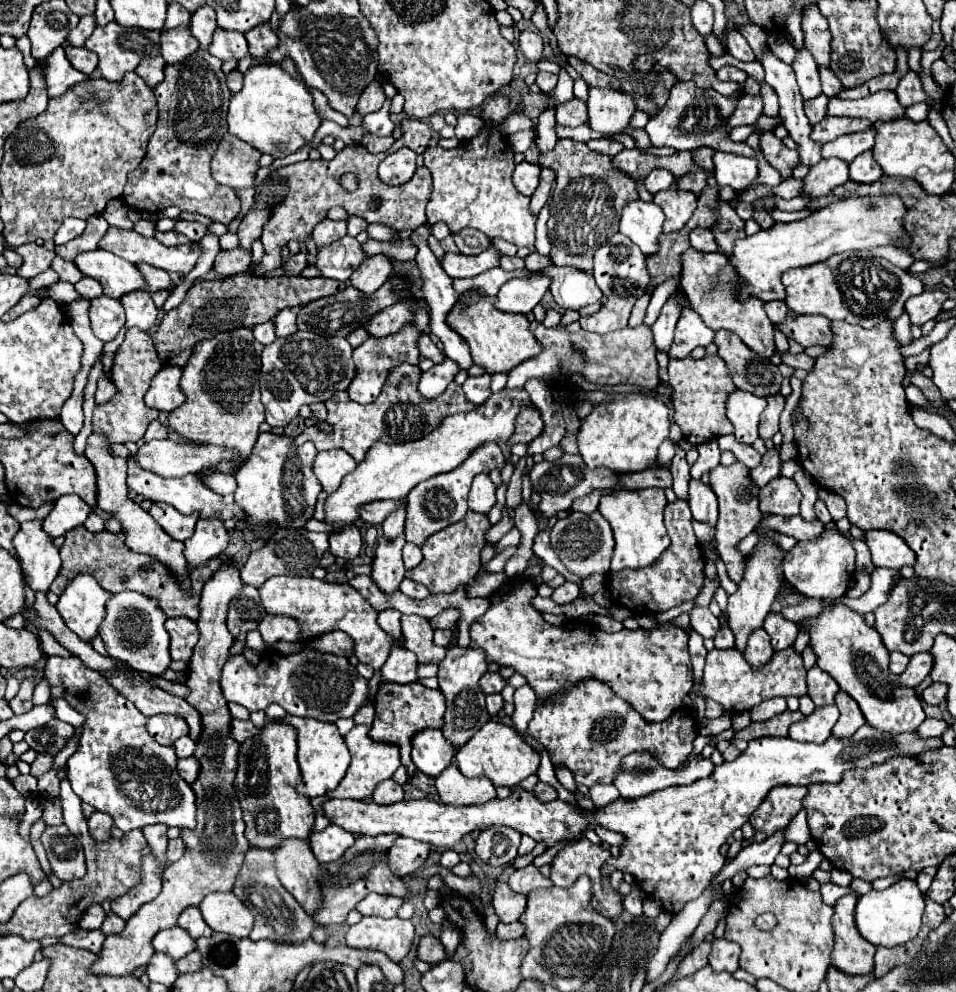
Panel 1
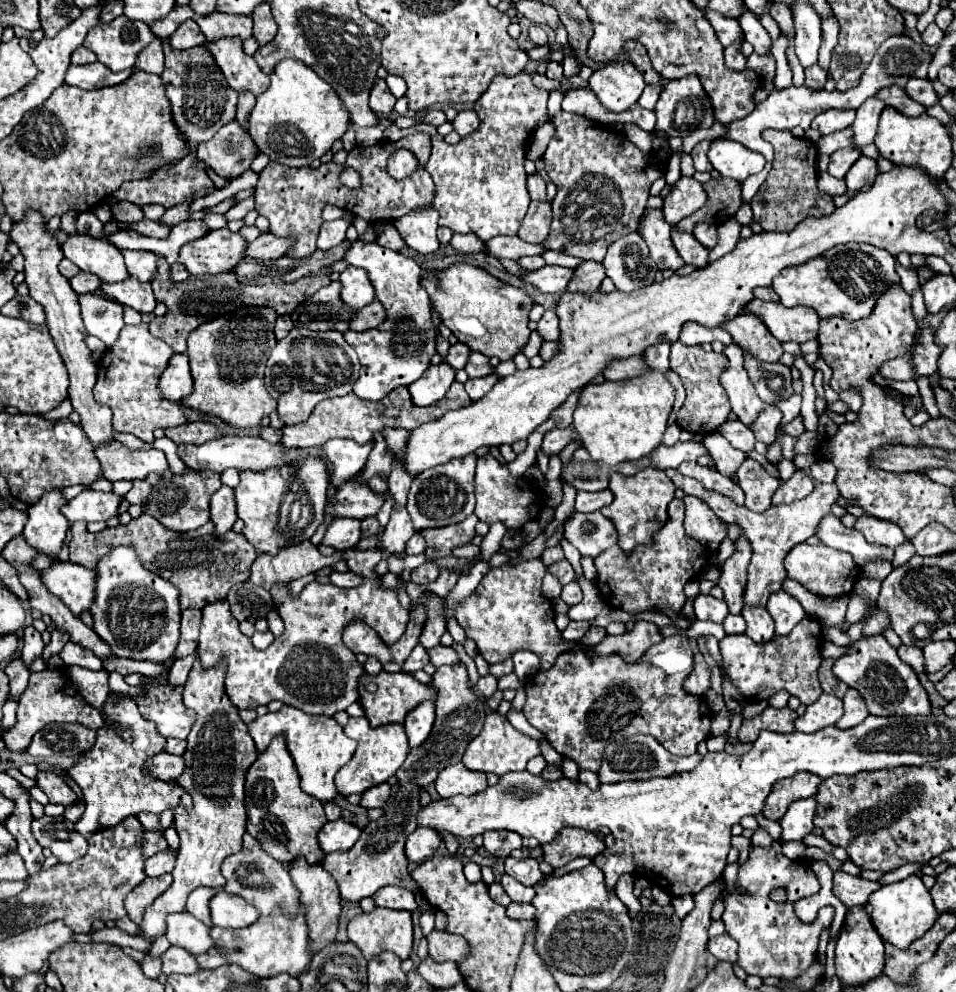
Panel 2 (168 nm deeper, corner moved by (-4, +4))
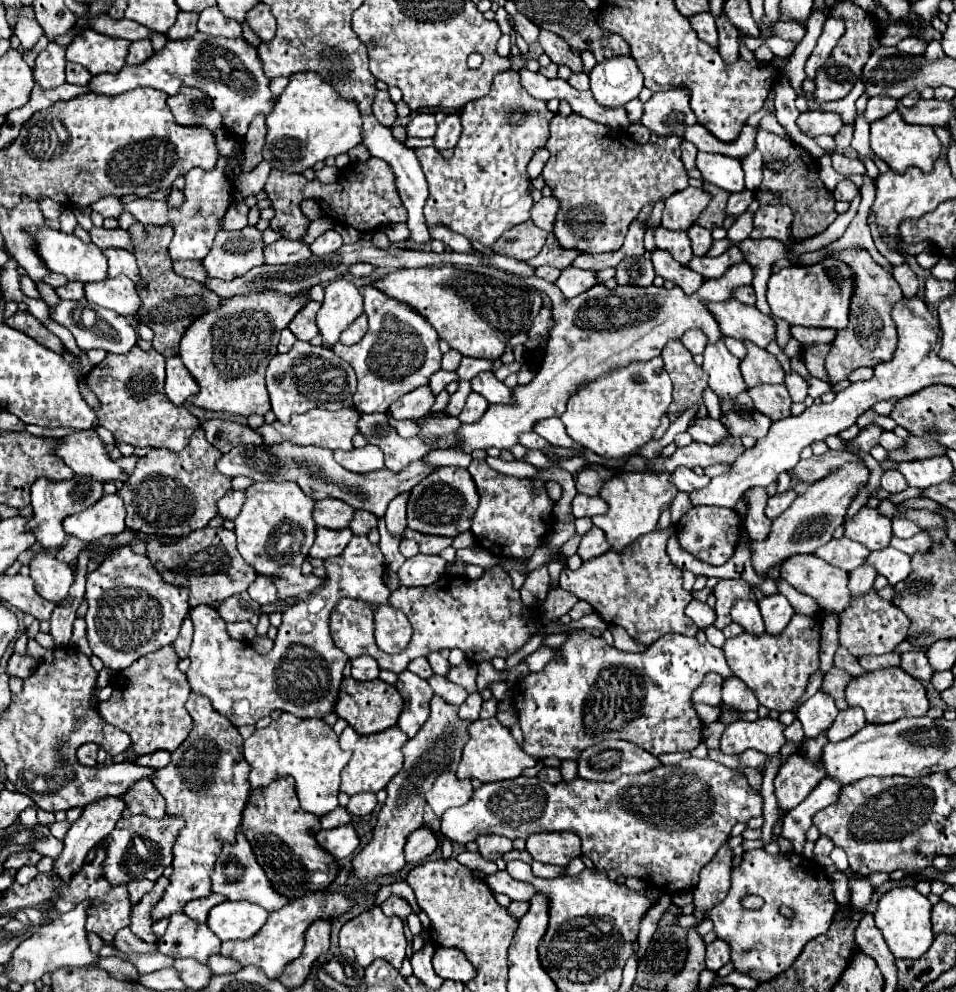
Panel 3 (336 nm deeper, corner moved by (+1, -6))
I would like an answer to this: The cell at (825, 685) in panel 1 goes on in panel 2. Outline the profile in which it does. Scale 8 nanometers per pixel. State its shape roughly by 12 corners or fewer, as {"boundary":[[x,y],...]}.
{"boundary":[[832,658],[822,660],[818,678],[824,692],[842,698],[848,686],[834,676]]}

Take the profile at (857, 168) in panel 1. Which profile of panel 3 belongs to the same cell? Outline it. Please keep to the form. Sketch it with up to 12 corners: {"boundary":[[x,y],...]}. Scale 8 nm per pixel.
{"boundary":[[841,180],[833,190],[835,200],[851,202],[859,194],[859,186]]}

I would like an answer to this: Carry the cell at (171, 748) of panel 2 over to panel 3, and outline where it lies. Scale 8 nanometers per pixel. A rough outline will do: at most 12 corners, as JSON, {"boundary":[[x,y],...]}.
{"boundary":[[151,752],[135,764],[165,768],[171,760],[169,752]]}

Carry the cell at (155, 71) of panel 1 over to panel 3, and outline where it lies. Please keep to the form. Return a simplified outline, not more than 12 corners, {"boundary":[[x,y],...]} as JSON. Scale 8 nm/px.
{"boundary":[[137,40],[129,48],[127,64],[137,66],[153,56],[149,40]]}

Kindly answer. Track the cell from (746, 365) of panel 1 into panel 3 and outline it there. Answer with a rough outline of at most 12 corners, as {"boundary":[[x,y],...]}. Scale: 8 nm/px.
{"boundary":[[785,384],[747,390],[755,408],[771,420],[791,414]]}

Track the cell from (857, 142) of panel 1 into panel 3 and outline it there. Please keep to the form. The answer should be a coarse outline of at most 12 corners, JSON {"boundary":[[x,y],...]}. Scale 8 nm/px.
{"boundary":[[887,96],[867,102],[867,122],[881,120],[893,112],[897,102]]}

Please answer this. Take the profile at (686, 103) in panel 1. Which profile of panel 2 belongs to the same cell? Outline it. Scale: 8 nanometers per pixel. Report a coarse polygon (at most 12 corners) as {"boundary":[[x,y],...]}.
{"boundary":[[696,74],[670,80],[656,130],[684,138],[714,124]]}

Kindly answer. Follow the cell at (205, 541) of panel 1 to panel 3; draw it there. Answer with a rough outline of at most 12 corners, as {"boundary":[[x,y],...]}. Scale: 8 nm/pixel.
{"boundary":[[229,490],[219,502],[219,516],[235,520],[245,502],[243,492]]}

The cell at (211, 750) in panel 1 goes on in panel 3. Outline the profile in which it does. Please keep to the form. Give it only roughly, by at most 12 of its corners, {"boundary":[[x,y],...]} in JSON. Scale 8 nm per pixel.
{"boundary":[[193,692],[195,726],[151,776],[185,820],[153,922],[211,894],[251,790],[237,728]]}

